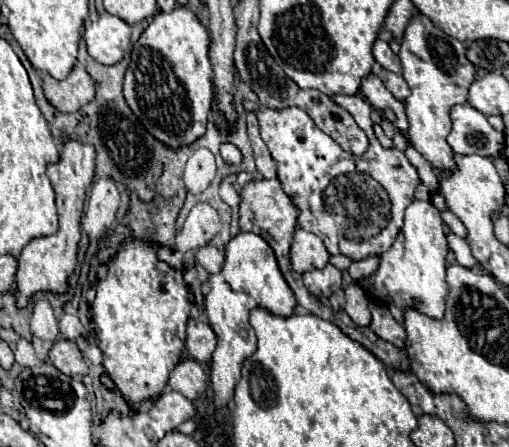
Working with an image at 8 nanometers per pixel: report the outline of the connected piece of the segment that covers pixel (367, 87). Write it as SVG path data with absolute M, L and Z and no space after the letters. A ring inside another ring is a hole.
M371 74L371 76L367 76L367 78L363 80L361 92L363 92L363 96L373 104L373 108L377 108L377 110L387 110L387 108L391 108L391 110L397 114L397 126L403 130L403 134L407 132L405 104L403 104L401 100L397 100L375 74Z

